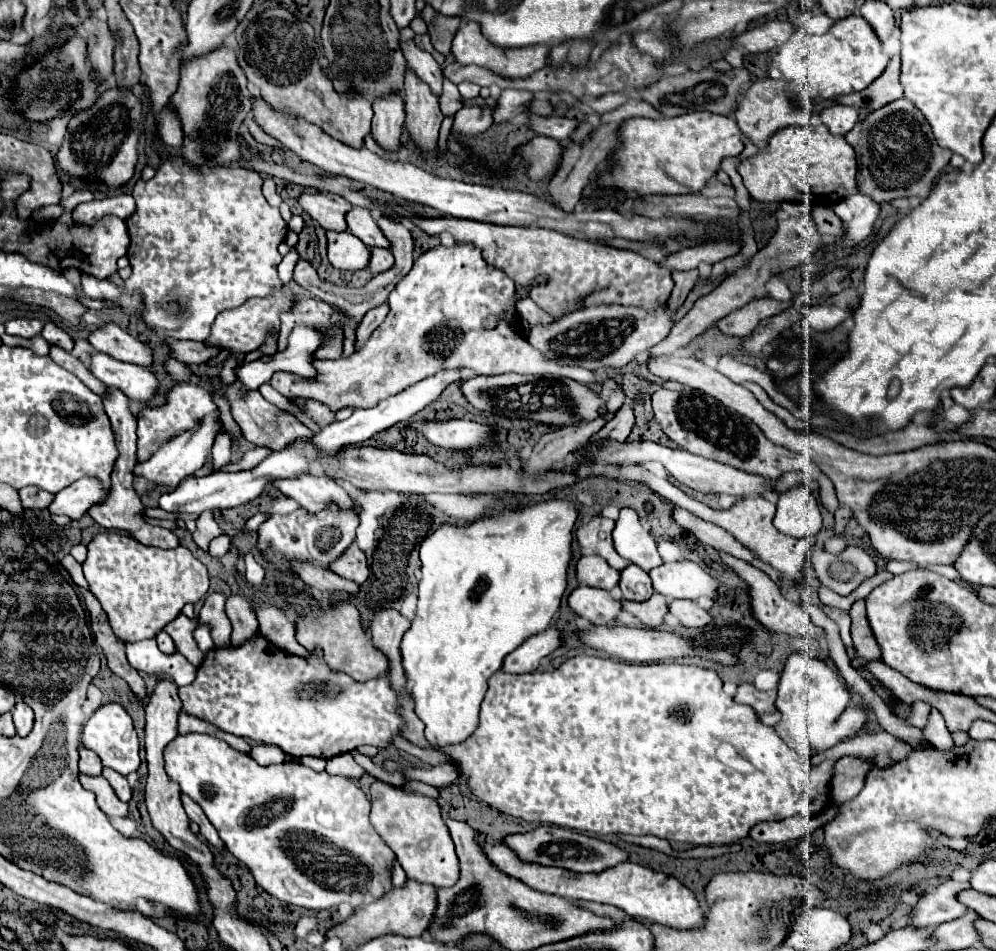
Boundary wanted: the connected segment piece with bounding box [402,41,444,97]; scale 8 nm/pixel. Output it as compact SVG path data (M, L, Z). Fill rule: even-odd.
M414 41L402 43L402 51L406 53L408 69L414 71L416 77L422 79L436 97L440 97L442 95L442 81L444 81L444 77L442 77L440 65L432 59L432 55L422 51L422 49L418 49L414 45Z

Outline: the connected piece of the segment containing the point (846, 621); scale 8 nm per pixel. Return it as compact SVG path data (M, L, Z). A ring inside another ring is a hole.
M842 613L836 621L836 625L840 627L840 635L842 635L842 641L845 646L853 646L851 633L850 633L850 615L848 613Z

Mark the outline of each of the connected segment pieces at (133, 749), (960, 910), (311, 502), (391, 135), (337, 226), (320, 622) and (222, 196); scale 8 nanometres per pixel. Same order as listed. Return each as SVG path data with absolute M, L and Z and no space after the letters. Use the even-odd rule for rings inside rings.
M106 703L100 705L92 717L86 721L84 729L82 729L82 745L90 751L94 751L104 767L110 767L114 771L118 771L120 775L128 775L132 771L138 769L140 765L140 747L138 747L138 735L132 723L132 717L128 715L128 711L124 711L124 707L120 703Z
M946 879L936 889L922 893L918 903L910 911L908 925L924 929L924 927L934 927L944 921L952 921L952 919L962 917L966 913L966 907L962 903L958 903L956 893L966 887L970 887L970 885Z
M300 475L294 479L274 481L274 485L288 497L296 499L300 507L310 513L318 513L328 505L336 505L340 511L350 511L356 507L354 499L332 479L316 475Z
M400 95L374 99L374 119L372 119L372 137L388 153L400 149L400 135L404 125L404 101Z
M302 193L298 199L298 205L324 229L332 231L346 231L346 219L344 215L352 209L350 201L336 193Z
M294 593L294 595L288 595L286 599L290 603L302 607L302 613L296 621L296 629L298 629L296 639L298 639L298 643L304 645L310 653L314 653L316 647L318 647L330 669L342 671L342 673L354 677L356 681L374 679L374 677L380 677L388 671L386 657L366 641L366 633L360 625L360 613L354 605L336 603L336 607L326 605L326 611L322 611L322 607L312 597L308 597L306 593Z
M168 157L162 167L156 171L156 175L150 181L138 181L134 191L132 191L134 199L136 199L136 213L126 219L128 225L128 233L130 233L130 247L128 247L128 259L130 259L130 267L132 267L132 275L126 279L126 291L134 291L140 289L142 293L142 301L146 305L146 313L144 313L144 323L158 331L164 333L166 337L174 337L174 339L192 339L192 341L204 341L210 335L210 327L216 319L216 315L224 309L232 309L232 307L240 307L246 299L250 297L266 297L270 295L274 289L280 289L278 285L282 285L282 281L278 279L276 273L276 265L282 261L282 255L278 253L278 245L284 241L286 233L288 233L288 225L286 221L280 217L280 211L270 207L262 195L262 177L256 171L244 169L240 165L230 165L230 167L216 167L216 169L194 169L192 165L188 165L186 161L182 161L182 157Z

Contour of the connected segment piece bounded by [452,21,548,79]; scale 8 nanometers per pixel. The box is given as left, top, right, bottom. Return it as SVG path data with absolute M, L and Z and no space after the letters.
M466 21L466 23L462 23L462 27L458 29L458 33L452 41L452 57L460 65L478 65L478 67L490 69L492 73L498 73L504 79L526 79L532 73L536 73L538 69L546 67L548 47L546 45L534 45L534 47L526 47L526 49L498 49L484 39L478 23Z

